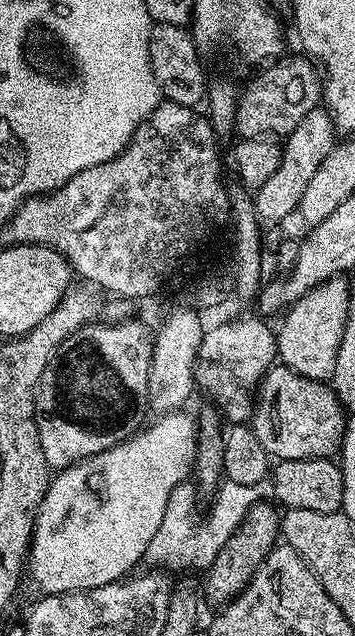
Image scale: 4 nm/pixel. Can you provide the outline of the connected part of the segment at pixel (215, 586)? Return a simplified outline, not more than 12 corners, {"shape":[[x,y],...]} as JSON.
{"shape":[[249,512],[213,556],[202,593],[215,607],[248,586],[277,544],[281,518]]}

